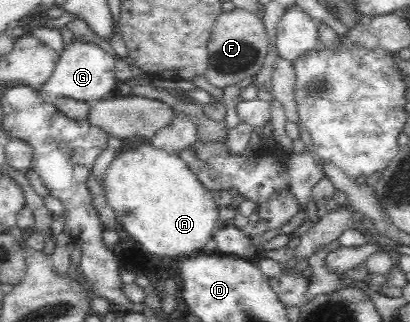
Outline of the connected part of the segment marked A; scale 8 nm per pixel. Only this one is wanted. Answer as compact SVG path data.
M151 143L139 144L131 151L117 154L104 181L106 201L112 207L120 228L139 242L145 254L171 259L196 256L203 252L203 247L219 228L219 206L215 204L211 190L201 184L181 157L156 149Z

